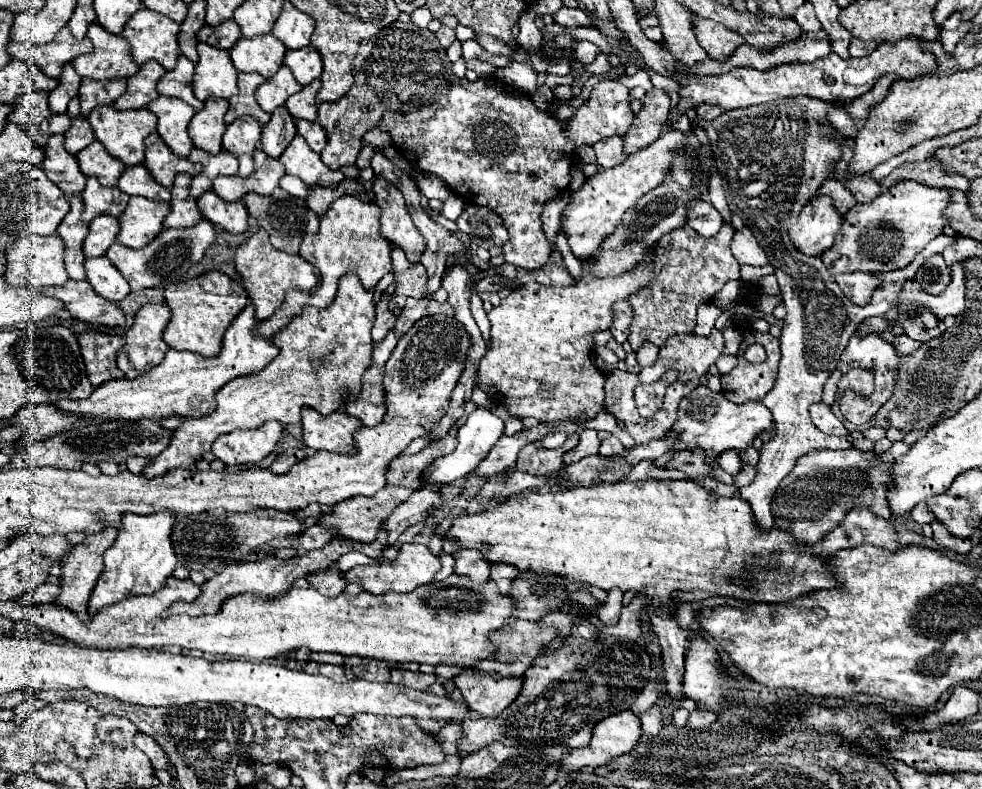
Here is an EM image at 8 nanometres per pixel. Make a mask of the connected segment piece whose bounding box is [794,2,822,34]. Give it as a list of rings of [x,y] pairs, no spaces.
[[[810,2],[802,4],[802,8],[798,8],[798,12],[794,14],[794,20],[796,20],[796,24],[800,26],[800,30],[802,30],[804,34],[808,34],[808,32],[818,32],[818,30],[822,28],[822,26],[818,24],[818,18],[814,16],[814,8],[812,8]]]

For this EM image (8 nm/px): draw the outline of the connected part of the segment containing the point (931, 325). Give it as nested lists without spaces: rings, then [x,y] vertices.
[[[930,312],[914,316],[912,320],[904,320],[904,318],[896,318],[896,320],[900,322],[904,333],[913,340],[918,340],[918,342],[932,340],[946,330],[944,322],[938,320],[936,316],[930,316]]]

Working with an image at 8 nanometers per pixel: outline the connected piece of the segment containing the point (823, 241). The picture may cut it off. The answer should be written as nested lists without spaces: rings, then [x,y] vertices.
[[[816,196],[802,208],[798,222],[788,228],[788,236],[802,254],[820,256],[834,244],[840,226],[842,216],[832,206],[832,200],[828,196]]]

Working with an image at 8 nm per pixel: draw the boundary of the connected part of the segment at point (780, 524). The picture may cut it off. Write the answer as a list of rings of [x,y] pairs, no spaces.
[[[856,448],[812,450],[800,456],[792,472],[778,484],[772,498],[772,516],[776,528],[790,532],[800,542],[814,544],[822,540],[826,532],[836,528],[842,516],[846,516],[846,512],[856,504],[862,504],[876,516],[890,520],[884,494],[890,484],[892,464],[880,464],[874,456],[874,452],[860,452]]]

